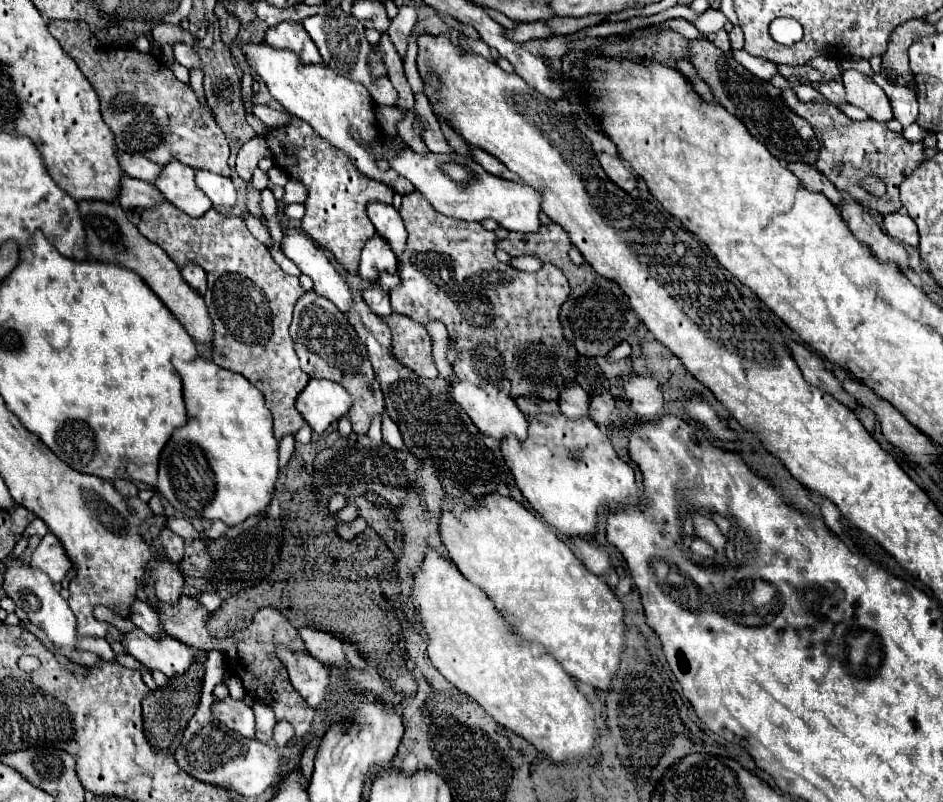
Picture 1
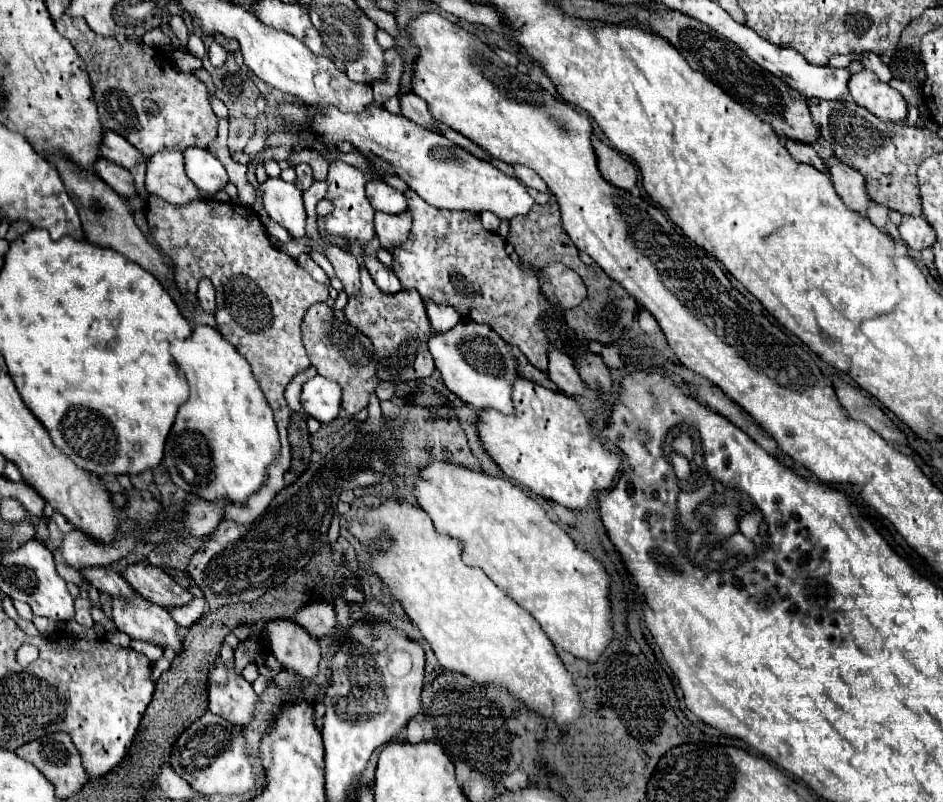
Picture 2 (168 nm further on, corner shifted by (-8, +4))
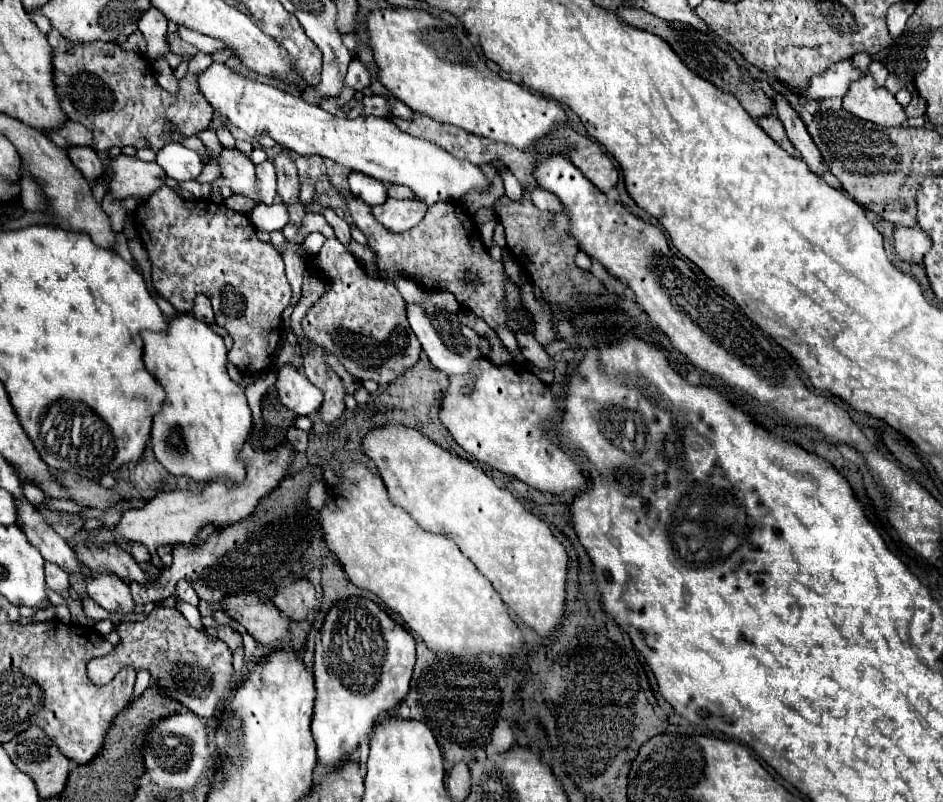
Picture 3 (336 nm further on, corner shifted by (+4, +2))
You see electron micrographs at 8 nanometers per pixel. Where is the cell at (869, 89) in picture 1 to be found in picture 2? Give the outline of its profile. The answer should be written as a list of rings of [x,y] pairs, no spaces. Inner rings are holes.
[[[860,70],[848,80],[850,94],[854,102],[866,110],[870,110],[880,120],[902,122],[908,114],[906,102],[900,92],[896,92],[886,82],[878,80],[872,70]]]

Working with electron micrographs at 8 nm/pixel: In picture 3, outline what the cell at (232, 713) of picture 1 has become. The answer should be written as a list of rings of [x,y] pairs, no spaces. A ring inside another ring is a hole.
[[[156,602],[154,612],[146,620],[122,622],[116,630],[122,638],[120,644],[108,656],[88,662],[88,676],[94,684],[108,684],[122,666],[130,666],[136,672],[148,670],[166,696],[178,700],[200,718],[214,716],[220,702],[232,694],[234,668],[230,648],[206,630],[192,628],[176,608]]]

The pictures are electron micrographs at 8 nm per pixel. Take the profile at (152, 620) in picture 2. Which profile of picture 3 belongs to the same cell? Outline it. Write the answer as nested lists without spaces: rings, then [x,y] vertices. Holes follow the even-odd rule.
[[[108,572],[92,574],[86,580],[86,592],[94,602],[98,602],[108,612],[122,612],[122,614],[134,612],[130,588],[116,574]]]

